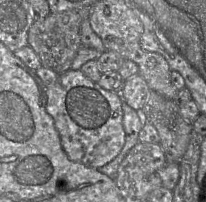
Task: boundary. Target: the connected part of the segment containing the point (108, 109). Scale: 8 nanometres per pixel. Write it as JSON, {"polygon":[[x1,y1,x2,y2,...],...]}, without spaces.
{"polygon":[[80,70,59,74,56,82,46,87,46,110,54,120,63,150,74,162,99,169,111,162,125,144,120,93,103,89]]}

